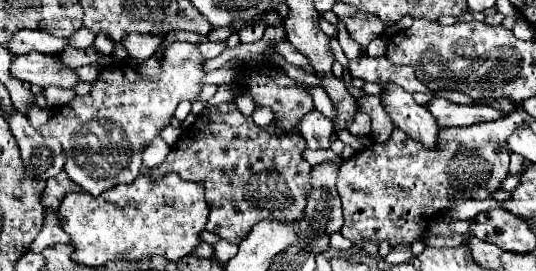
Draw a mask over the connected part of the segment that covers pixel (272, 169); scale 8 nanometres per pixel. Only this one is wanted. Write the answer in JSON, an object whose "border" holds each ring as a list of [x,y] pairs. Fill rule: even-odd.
{"border":[[[222,103],[222,105],[208,105],[198,117],[192,127],[188,127],[188,133],[184,129],[178,143],[168,153],[166,161],[160,167],[148,169],[146,173],[154,179],[174,171],[182,179],[190,181],[204,181],[206,183],[206,199],[212,203],[212,211],[208,217],[206,231],[212,231],[220,235],[222,239],[230,243],[240,243],[250,233],[252,225],[256,225],[262,219],[274,217],[274,221],[300,221],[302,209],[306,201],[306,193],[310,191],[308,185],[308,173],[310,163],[302,157],[302,151],[306,149],[306,141],[302,139],[300,131],[284,131],[276,121],[272,121],[266,127],[258,127],[252,117],[246,117],[240,113],[236,103]]]}

